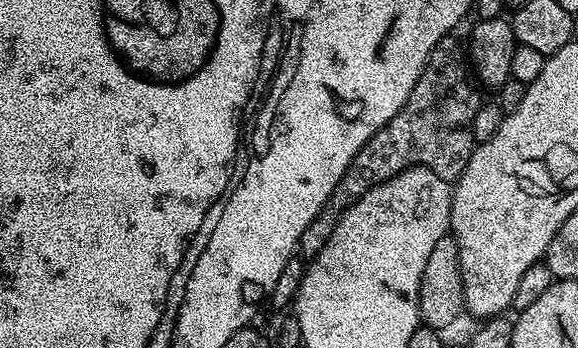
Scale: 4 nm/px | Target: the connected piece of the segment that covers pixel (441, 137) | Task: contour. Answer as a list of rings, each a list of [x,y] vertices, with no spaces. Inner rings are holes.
[[[452,34],[444,35],[435,45],[415,89],[411,89],[409,100],[402,105],[399,113],[395,113],[395,117],[391,117],[391,121],[387,121],[387,125],[380,127],[365,142],[359,153],[355,153],[343,177],[339,177],[335,189],[331,189],[331,197],[327,197],[317,219],[303,229],[299,251],[306,260],[312,261],[319,249],[327,245],[342,213],[360,195],[367,193],[367,189],[409,167],[426,167],[446,181],[456,181],[463,173],[467,161],[473,156],[473,122],[483,99],[477,96],[479,87],[471,74],[466,52],[453,38]]]

